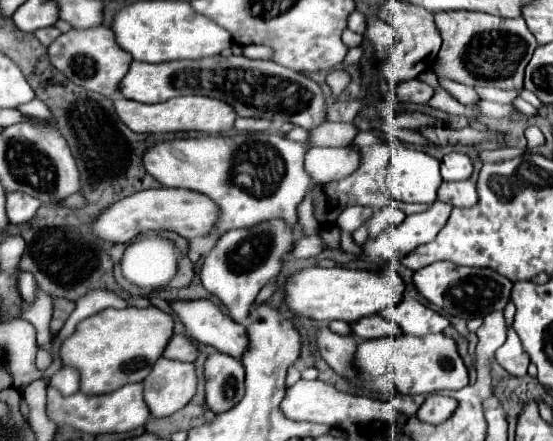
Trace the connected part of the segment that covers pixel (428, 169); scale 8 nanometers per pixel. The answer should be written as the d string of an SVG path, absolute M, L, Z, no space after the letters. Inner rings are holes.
M394 143L386 185L396 201L432 203L440 183L440 163L434 157L416 149L402 149L402 143Z

